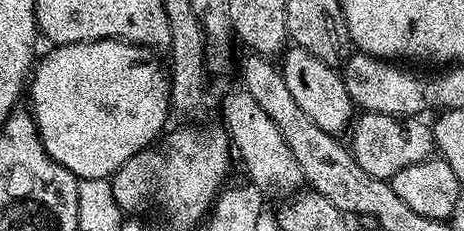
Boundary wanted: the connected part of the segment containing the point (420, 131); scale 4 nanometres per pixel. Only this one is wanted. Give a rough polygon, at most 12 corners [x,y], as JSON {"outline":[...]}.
{"outline":[[361,113],[350,130],[358,168],[390,180],[433,157],[420,116]]}

